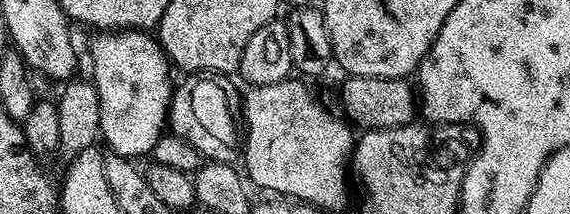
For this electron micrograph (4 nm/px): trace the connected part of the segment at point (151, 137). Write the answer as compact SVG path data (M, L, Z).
M99 31L94 36L89 77L101 103L99 135L102 144L119 157L146 158L168 128L173 66L150 32Z

